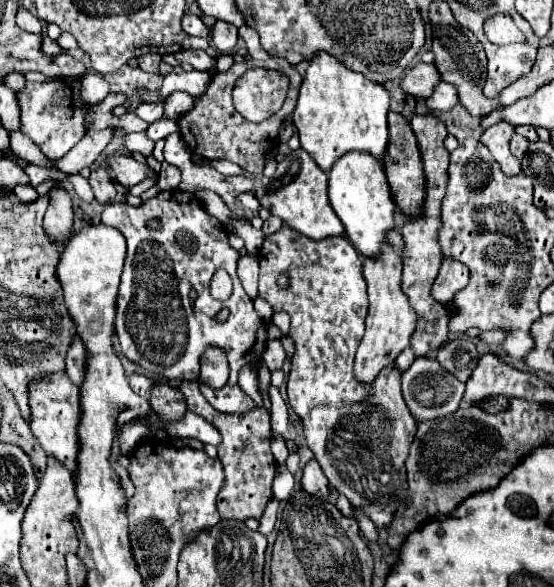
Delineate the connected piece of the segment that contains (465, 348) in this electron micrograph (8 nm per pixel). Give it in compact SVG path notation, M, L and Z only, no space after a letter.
M458 334L452 336L444 348L440 348L436 360L448 370L452 372L460 382L466 382L472 374L472 370L478 364L478 350L476 344L472 342L472 338L468 338L466 334Z

